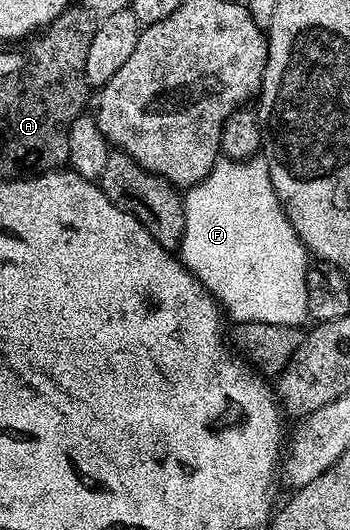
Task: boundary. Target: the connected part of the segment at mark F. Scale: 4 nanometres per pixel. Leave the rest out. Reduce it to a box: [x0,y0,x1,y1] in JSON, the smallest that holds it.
[177,157,309,327]

